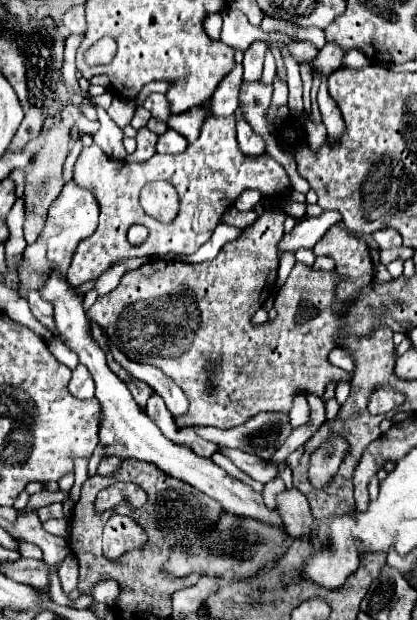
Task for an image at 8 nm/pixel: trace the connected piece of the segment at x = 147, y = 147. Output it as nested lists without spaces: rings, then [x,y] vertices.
[[[141,128],[137,132],[137,150],[133,154],[127,154],[125,160],[129,162],[147,162],[151,156],[155,156],[155,144],[157,144],[157,134],[151,132],[149,128]]]

